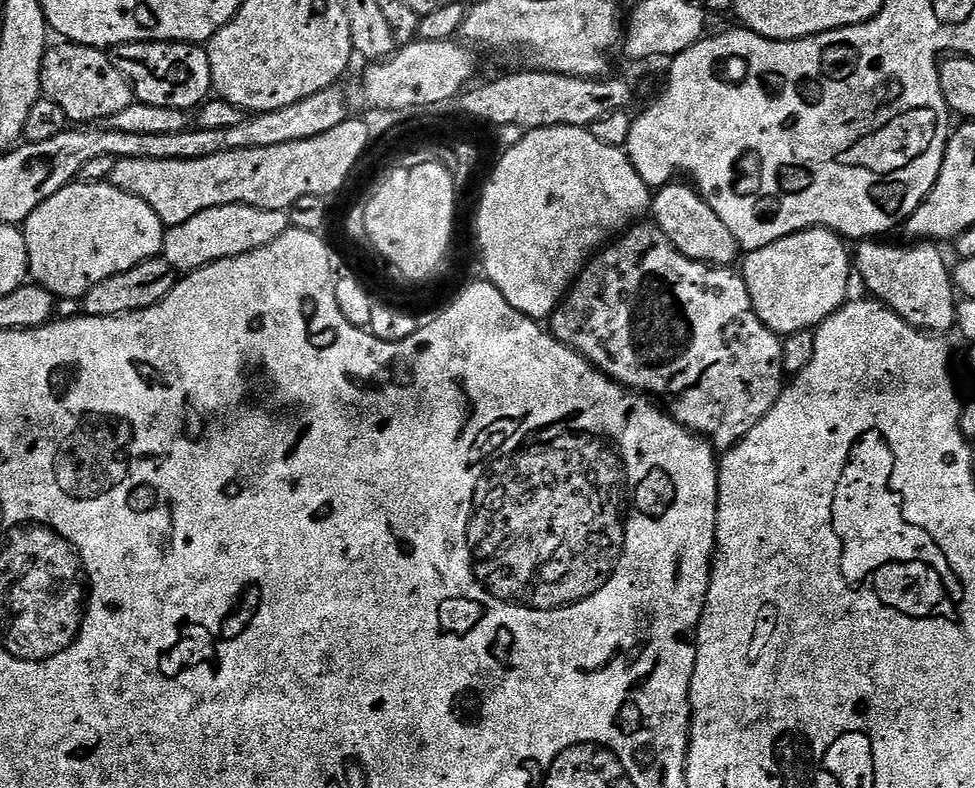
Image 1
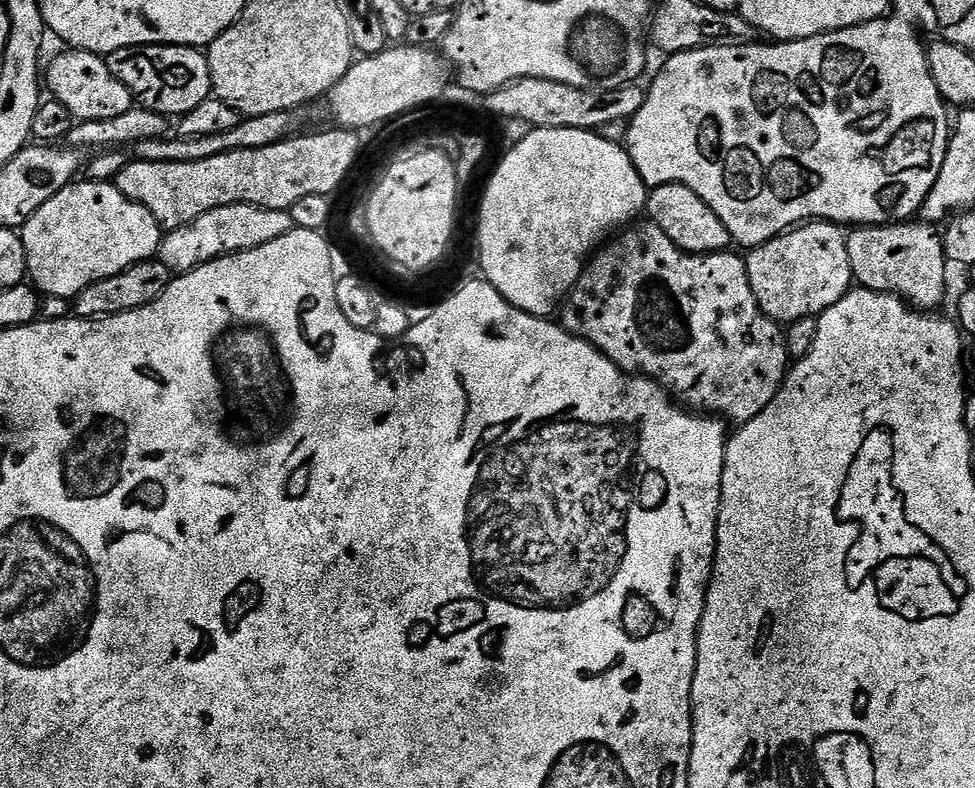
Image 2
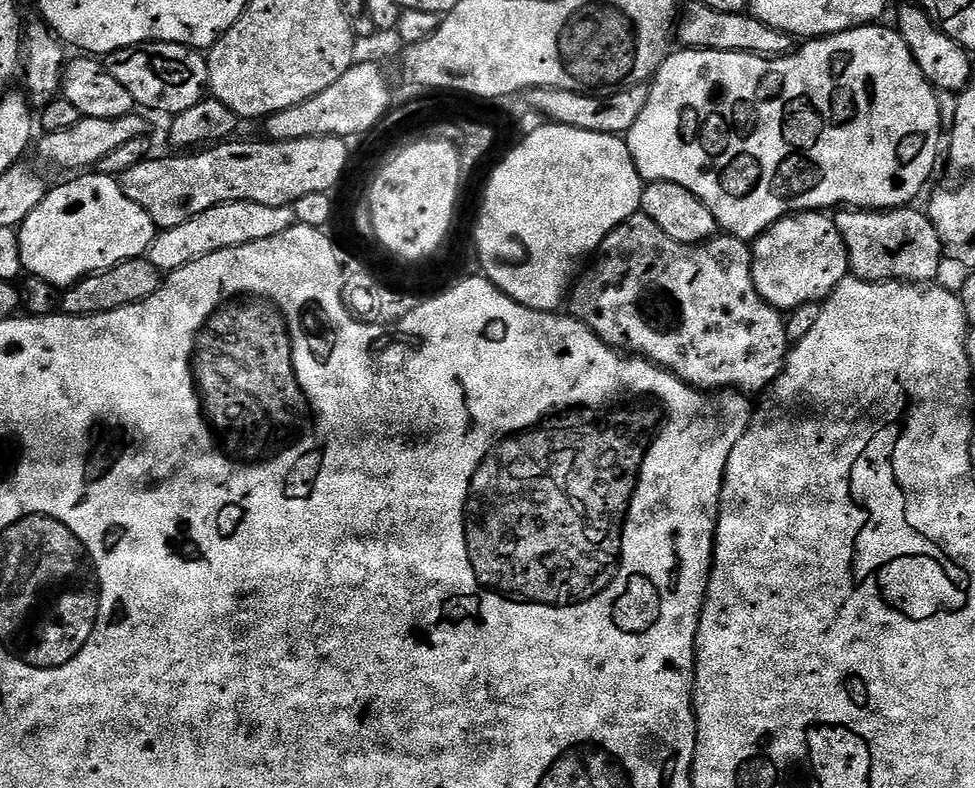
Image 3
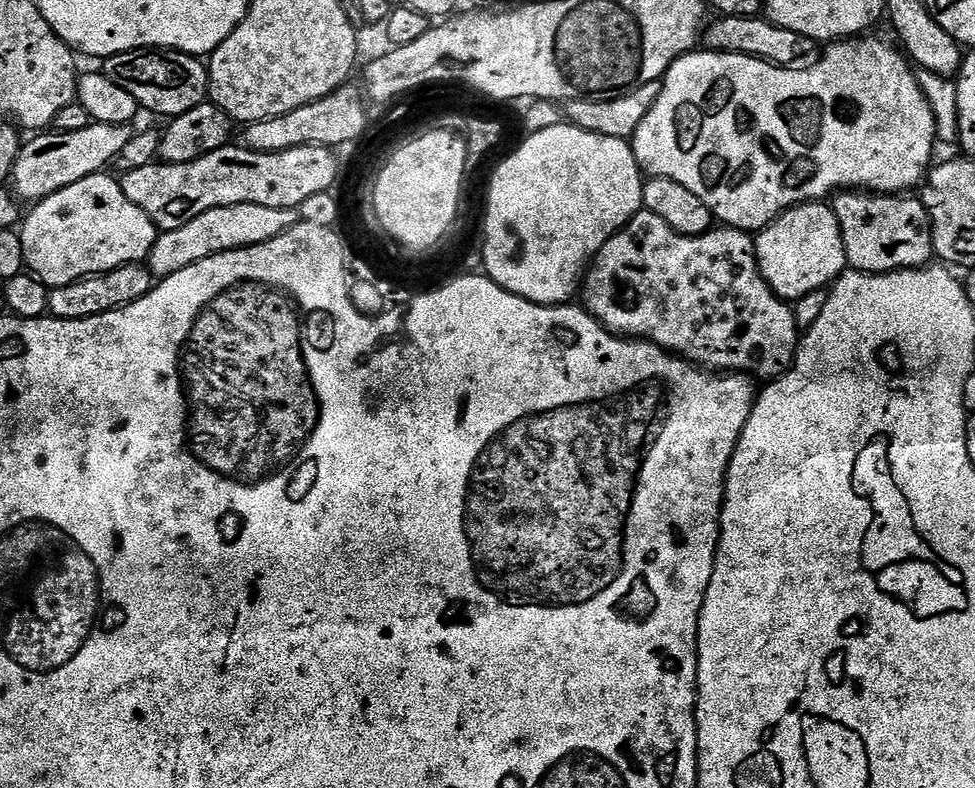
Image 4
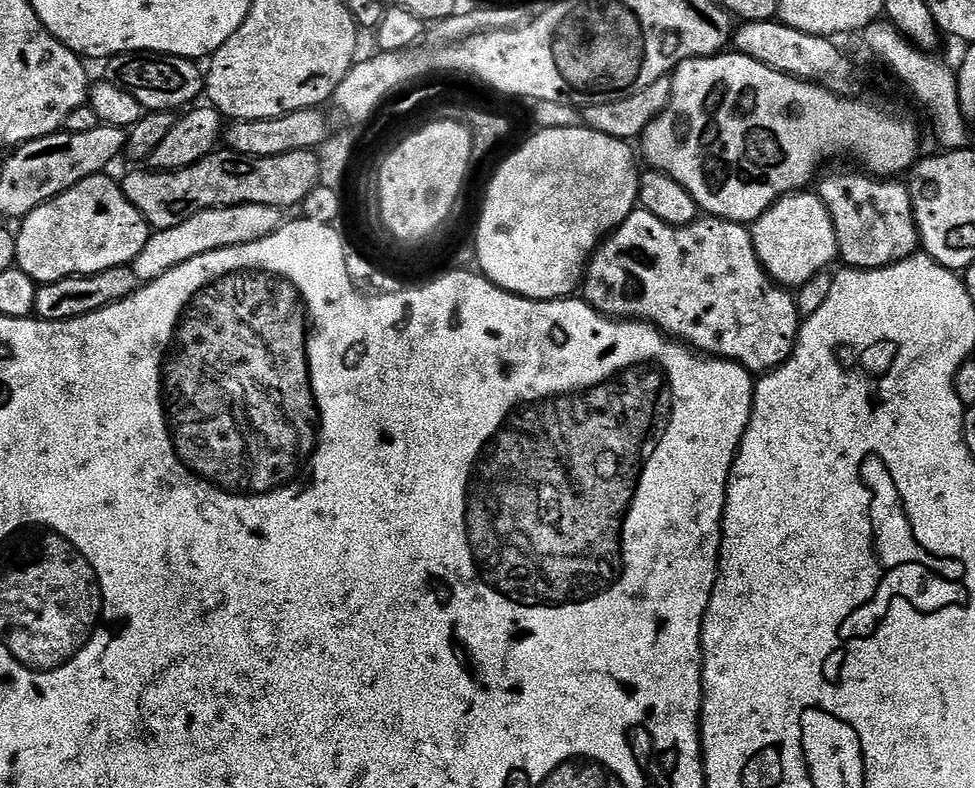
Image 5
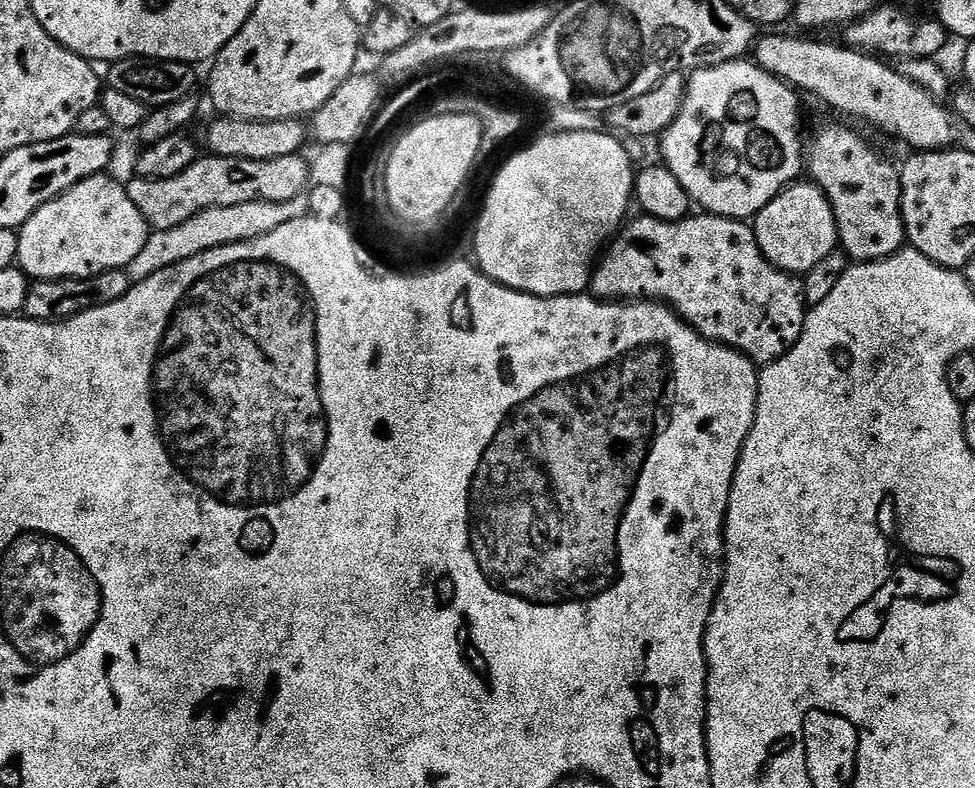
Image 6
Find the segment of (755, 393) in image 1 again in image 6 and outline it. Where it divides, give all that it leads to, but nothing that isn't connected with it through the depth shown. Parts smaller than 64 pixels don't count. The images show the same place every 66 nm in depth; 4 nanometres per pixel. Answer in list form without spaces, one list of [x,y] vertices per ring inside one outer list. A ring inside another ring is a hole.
[[[711,214],[689,215],[683,220],[659,220],[653,216],[637,215],[637,220],[629,219],[626,227],[607,245],[602,259],[595,265],[592,274],[590,292],[597,300],[605,302],[659,302],[667,304],[680,319],[689,324],[697,334],[706,340],[712,340],[715,344],[724,344],[736,352],[747,356],[757,366],[767,366],[784,357],[791,345],[797,344],[804,329],[806,315],[806,301],[804,298],[804,285],[793,273],[784,272],[781,268],[775,268],[762,254],[762,250],[756,241],[755,231],[743,220],[731,220],[728,216],[714,216]]]

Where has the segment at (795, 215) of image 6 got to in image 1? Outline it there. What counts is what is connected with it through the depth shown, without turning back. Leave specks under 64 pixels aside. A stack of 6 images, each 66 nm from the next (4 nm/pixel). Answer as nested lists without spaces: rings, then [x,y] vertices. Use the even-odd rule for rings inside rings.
[[[807,228],[805,232],[795,232],[778,242],[770,242],[770,246],[753,248],[743,257],[742,275],[750,294],[752,311],[771,332],[783,338],[795,332],[813,331],[846,303],[850,296],[848,279],[854,276],[854,264],[843,243],[845,241],[829,228]]]

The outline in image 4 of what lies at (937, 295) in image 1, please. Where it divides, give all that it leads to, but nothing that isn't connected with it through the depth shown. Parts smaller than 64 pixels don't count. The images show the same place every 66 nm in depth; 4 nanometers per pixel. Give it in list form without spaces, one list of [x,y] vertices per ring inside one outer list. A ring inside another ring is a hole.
[[[844,190],[839,194],[833,195],[830,200],[832,213],[838,218],[838,226],[842,230],[842,242],[846,246],[846,258],[848,259],[848,268],[857,272],[871,272],[879,274],[881,272],[901,272],[904,268],[923,268],[929,263],[928,259],[933,259],[932,250],[932,223],[928,217],[928,212],[924,209],[923,199],[916,198],[908,194],[865,194],[860,190]]]

